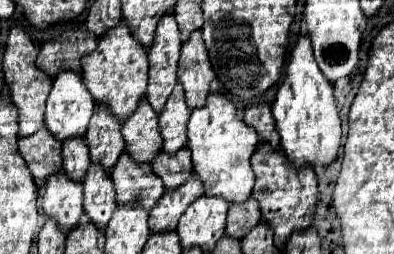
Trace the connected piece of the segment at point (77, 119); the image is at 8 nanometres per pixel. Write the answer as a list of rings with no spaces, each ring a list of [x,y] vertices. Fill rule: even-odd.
[[[62,71],[52,81],[52,91],[46,101],[46,127],[58,139],[84,137],[94,111],[94,99],[82,85],[82,77],[72,71]]]

